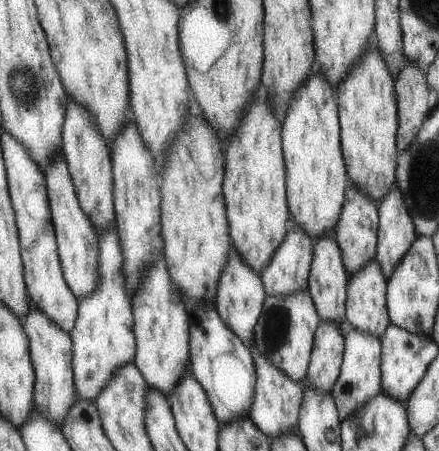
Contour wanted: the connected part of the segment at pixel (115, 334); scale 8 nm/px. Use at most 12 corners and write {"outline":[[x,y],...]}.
{"outline":[[115,227],[69,331],[75,393],[92,401],[135,355]]}

